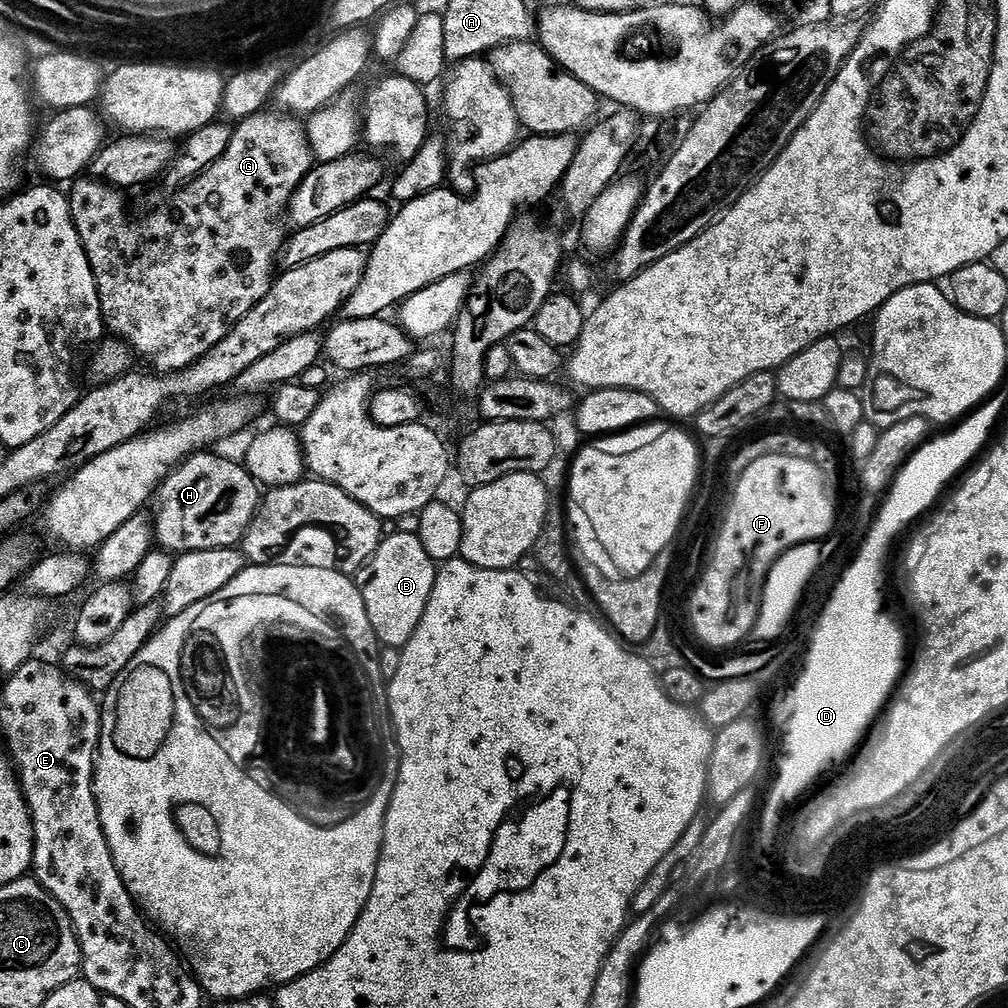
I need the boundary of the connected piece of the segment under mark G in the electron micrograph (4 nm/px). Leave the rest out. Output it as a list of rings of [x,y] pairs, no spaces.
[[[261,110],[246,119],[239,121],[235,125],[235,132],[230,138],[230,144],[226,146],[225,153],[222,154],[204,172],[197,174],[188,183],[177,187],[176,192],[169,200],[164,201],[154,212],[135,212],[128,205],[128,200],[119,187],[105,183],[102,180],[93,178],[80,178],[71,185],[72,192],[67,193],[68,205],[72,211],[72,221],[78,230],[78,238],[86,250],[86,258],[90,262],[90,270],[96,279],[96,289],[100,299],[100,314],[104,318],[105,329],[113,337],[122,338],[124,343],[131,346],[137,353],[149,356],[157,364],[161,373],[180,372],[183,368],[188,368],[198,358],[204,356],[226,338],[226,334],[262,298],[266,298],[268,291],[272,289],[274,283],[274,273],[278,268],[278,257],[286,243],[286,231],[284,232],[284,220],[286,224],[286,213],[292,203],[292,195],[296,188],[308,176],[314,167],[314,157],[312,146],[308,141],[308,129],[303,123],[300,124],[295,115],[285,114],[283,111],[268,112]]]

